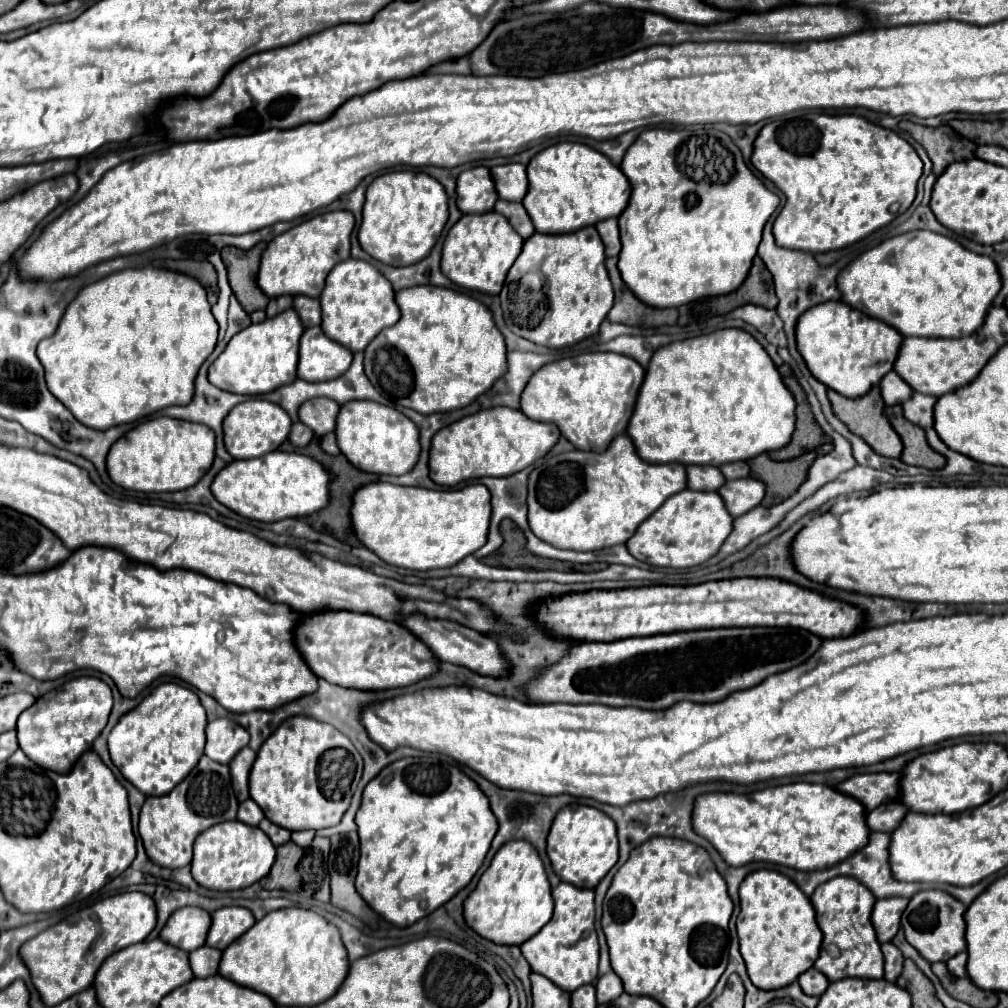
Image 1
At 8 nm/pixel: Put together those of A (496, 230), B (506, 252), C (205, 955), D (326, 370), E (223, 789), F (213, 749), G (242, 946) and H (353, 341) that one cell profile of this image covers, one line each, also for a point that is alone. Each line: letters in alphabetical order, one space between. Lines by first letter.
A B
C
D
E
F
G
H

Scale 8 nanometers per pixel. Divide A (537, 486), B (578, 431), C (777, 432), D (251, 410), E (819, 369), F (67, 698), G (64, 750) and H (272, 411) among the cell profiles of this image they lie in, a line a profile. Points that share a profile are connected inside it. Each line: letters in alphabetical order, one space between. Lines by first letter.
A
B
C
D H
E
F G

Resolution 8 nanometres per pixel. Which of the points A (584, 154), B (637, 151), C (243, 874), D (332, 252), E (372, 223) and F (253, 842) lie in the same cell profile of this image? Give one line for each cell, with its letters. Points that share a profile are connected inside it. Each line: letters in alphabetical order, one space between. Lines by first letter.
A
B
C F
D
E

